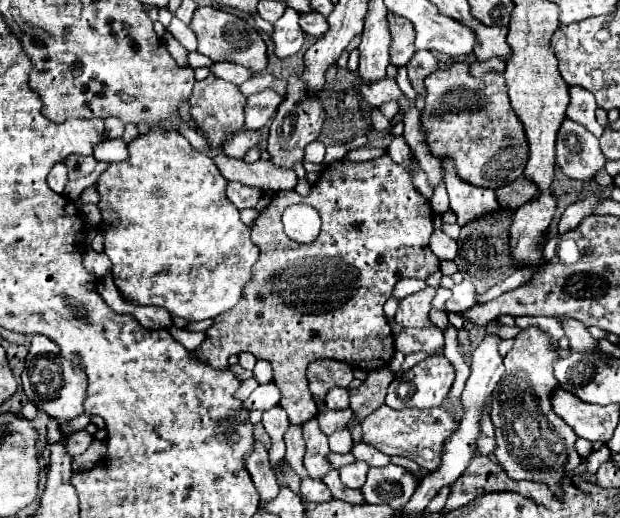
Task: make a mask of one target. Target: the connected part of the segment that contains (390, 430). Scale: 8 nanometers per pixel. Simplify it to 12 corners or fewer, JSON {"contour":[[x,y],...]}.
{"contour":[[443,406],[363,422],[363,442],[421,470],[439,468],[459,422]]}

